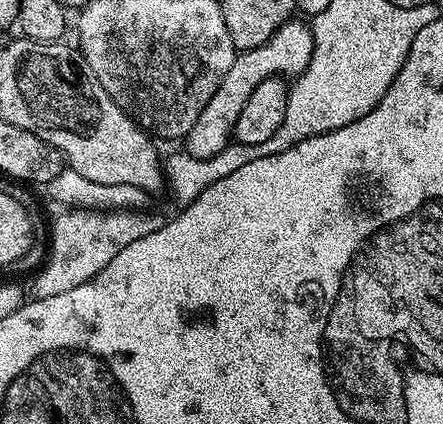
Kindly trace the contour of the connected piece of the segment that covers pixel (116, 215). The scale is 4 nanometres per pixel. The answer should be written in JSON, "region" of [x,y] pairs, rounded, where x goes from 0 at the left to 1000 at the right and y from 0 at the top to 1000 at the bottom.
{"region":[[[153,493],[117,531],[117,580],[108,587],[108,618],[99,625],[99,637],[84,649],[68,672],[70,698],[79,705],[113,705],[122,696],[142,696],[167,677],[185,677],[203,658],[221,649],[275,592],[275,583],[293,583],[293,573],[305,573],[309,564],[330,564],[330,554],[341,554],[345,545],[357,545],[370,533],[372,514],[359,512],[352,502],[334,502],[314,493]]]}

